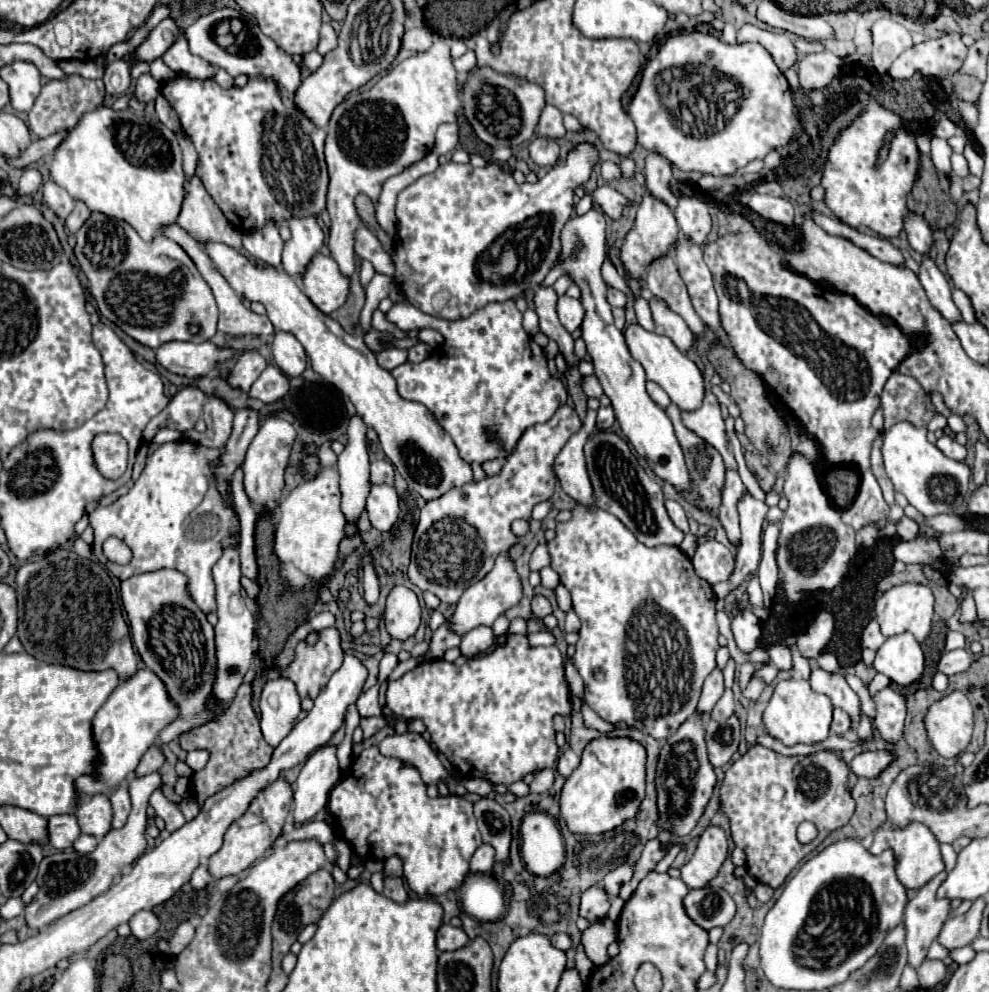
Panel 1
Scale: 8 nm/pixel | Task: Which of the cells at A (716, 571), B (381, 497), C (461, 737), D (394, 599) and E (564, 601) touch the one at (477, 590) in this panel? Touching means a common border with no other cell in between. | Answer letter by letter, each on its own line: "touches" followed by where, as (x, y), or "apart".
A: apart
B: apart
C: touches (496, 618)
D: apart
E: apart

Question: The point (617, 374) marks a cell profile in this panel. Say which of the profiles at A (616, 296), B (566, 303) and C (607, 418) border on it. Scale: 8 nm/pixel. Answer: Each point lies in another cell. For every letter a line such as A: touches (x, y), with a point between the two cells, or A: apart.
A: touches (606, 297)
B: touches (584, 311)
C: touches (613, 412)

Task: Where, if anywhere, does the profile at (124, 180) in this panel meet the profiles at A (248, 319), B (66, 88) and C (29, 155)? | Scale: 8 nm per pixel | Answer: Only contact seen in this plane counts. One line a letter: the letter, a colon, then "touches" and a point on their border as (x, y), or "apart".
A: touches (168, 226)
B: touches (84, 114)
C: touches (60, 144)

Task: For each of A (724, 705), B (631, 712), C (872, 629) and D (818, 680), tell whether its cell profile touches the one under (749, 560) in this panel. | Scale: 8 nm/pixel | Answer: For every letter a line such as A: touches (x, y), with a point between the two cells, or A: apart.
A: apart
B: touches (713, 592)
C: apart
D: apart

